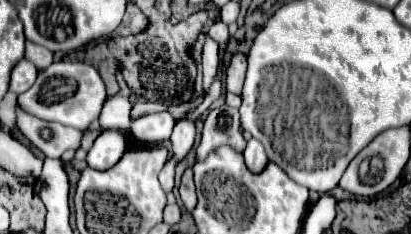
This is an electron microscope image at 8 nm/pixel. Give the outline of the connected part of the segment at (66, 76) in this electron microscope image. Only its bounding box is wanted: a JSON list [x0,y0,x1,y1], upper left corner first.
[18,61,108,129]

